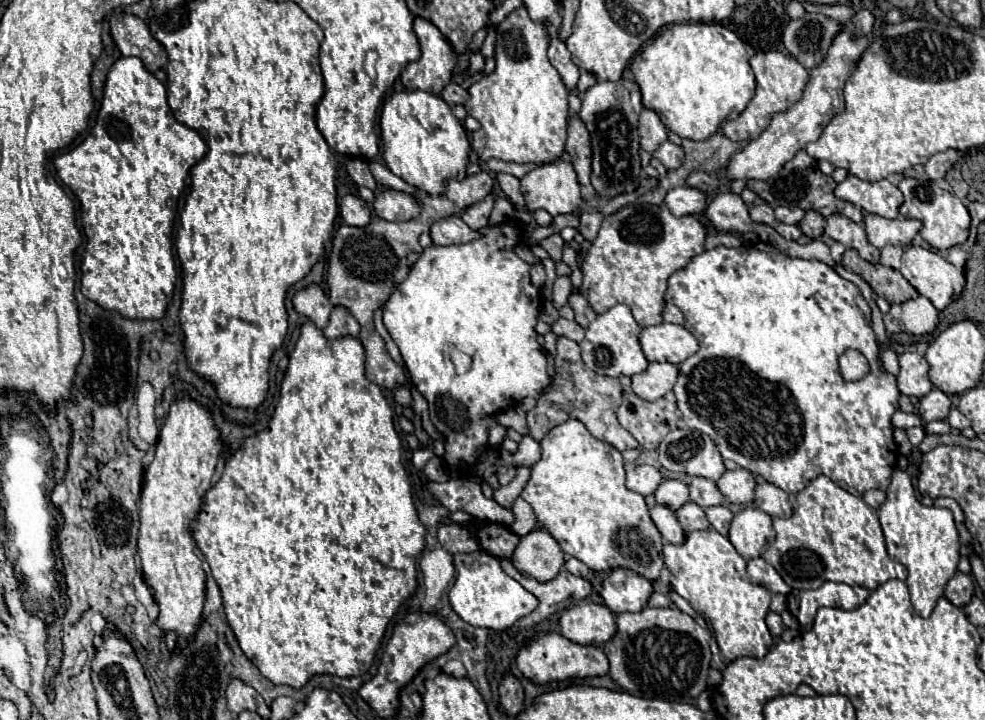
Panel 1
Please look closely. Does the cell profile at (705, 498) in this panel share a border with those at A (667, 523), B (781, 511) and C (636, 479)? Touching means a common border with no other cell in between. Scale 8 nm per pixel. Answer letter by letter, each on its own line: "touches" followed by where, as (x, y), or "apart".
A: apart
B: apart
C: apart

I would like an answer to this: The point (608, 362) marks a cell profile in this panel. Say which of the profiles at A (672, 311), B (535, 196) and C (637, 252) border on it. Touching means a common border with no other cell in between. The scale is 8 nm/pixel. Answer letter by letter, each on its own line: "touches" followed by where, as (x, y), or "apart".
A: apart
B: apart
C: touches (630, 311)

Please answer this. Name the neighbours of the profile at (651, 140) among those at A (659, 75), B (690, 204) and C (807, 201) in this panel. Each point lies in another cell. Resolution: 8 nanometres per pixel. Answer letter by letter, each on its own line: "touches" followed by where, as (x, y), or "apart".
A: touches (658, 117)
B: apart
C: apart

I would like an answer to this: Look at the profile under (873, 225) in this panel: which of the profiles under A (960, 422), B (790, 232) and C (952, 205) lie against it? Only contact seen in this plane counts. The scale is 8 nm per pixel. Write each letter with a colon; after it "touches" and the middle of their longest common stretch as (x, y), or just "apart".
A: apart
B: apart
C: touches (913, 218)

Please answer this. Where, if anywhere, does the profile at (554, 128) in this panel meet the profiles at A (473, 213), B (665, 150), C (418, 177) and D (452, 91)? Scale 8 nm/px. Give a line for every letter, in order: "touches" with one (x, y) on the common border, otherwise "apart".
A: apart
B: apart
C: touches (470, 142)
D: touches (469, 96)

